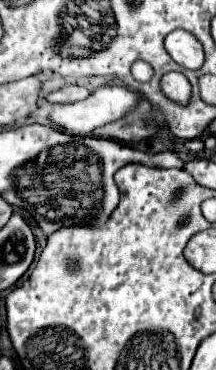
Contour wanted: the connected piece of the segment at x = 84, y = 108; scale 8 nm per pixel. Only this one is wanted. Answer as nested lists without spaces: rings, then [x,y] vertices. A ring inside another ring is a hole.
[[[102,86],[102,88],[96,88],[96,92],[92,92],[86,100],[80,100],[74,104],[56,104],[50,112],[50,120],[72,136],[88,136],[94,128],[120,120],[122,116],[132,112],[138,104],[140,104],[138,92],[126,86]]]

